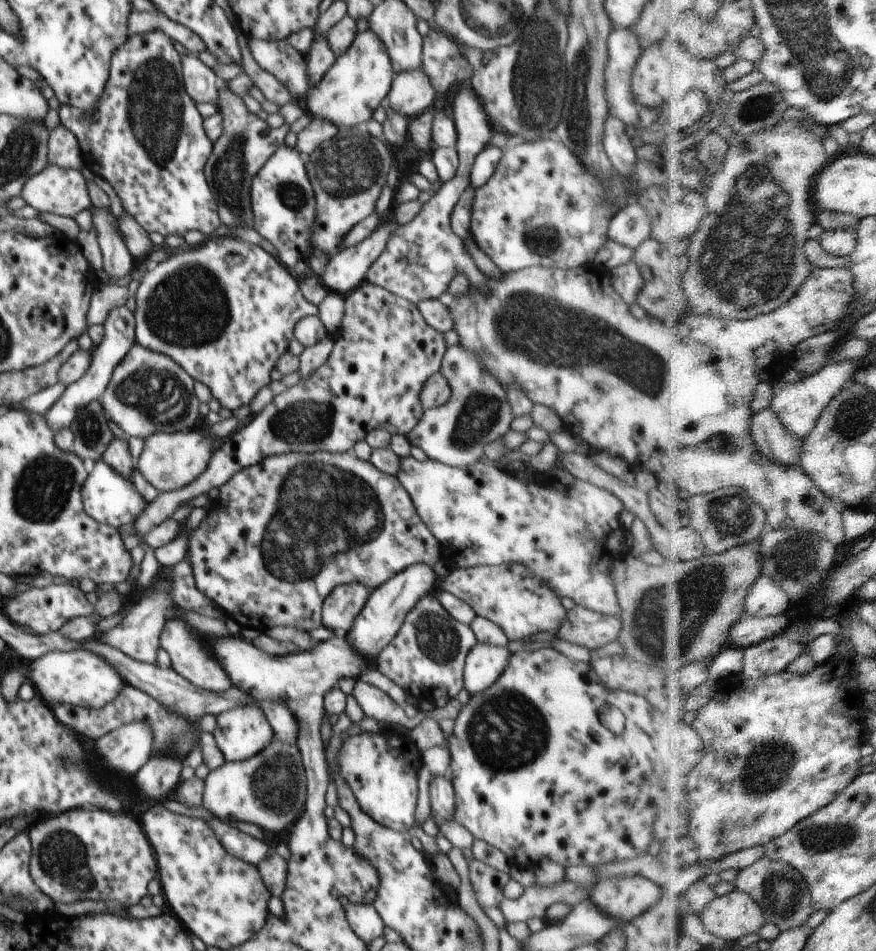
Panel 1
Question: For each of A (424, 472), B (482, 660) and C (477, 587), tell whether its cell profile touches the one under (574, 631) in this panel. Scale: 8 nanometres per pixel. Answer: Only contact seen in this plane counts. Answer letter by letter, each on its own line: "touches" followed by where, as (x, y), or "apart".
A: touches (596, 611)
B: apart
C: touches (561, 623)

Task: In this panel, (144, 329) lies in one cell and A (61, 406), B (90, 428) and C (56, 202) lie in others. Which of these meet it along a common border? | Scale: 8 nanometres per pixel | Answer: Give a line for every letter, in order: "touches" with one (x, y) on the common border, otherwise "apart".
A: touches (134, 327)
B: apart
C: apart

